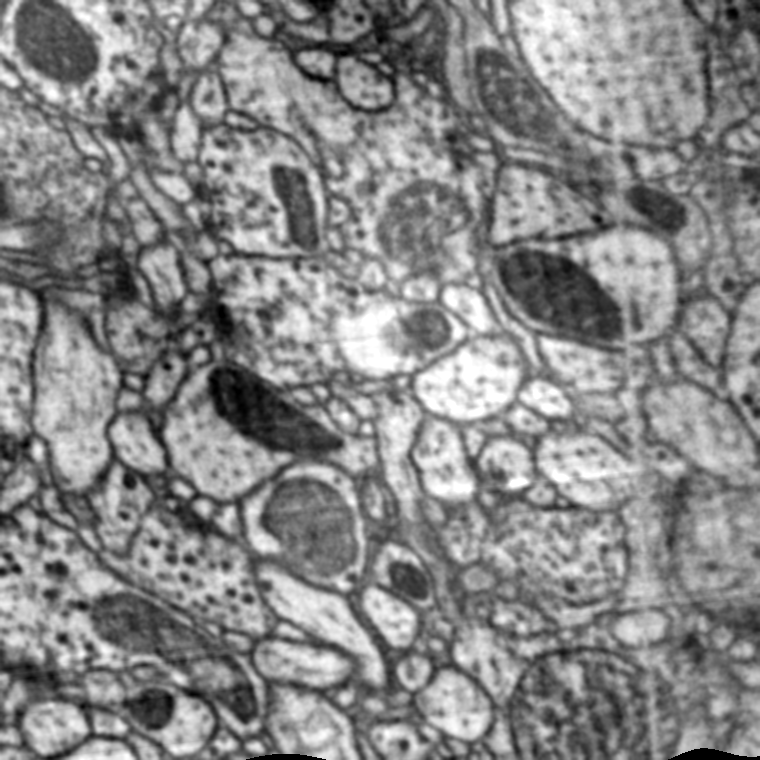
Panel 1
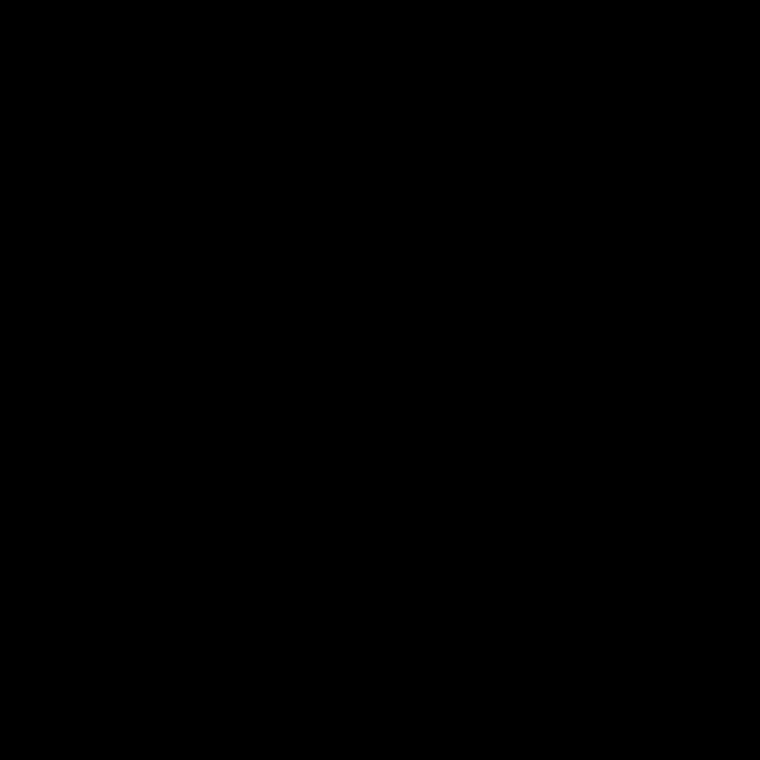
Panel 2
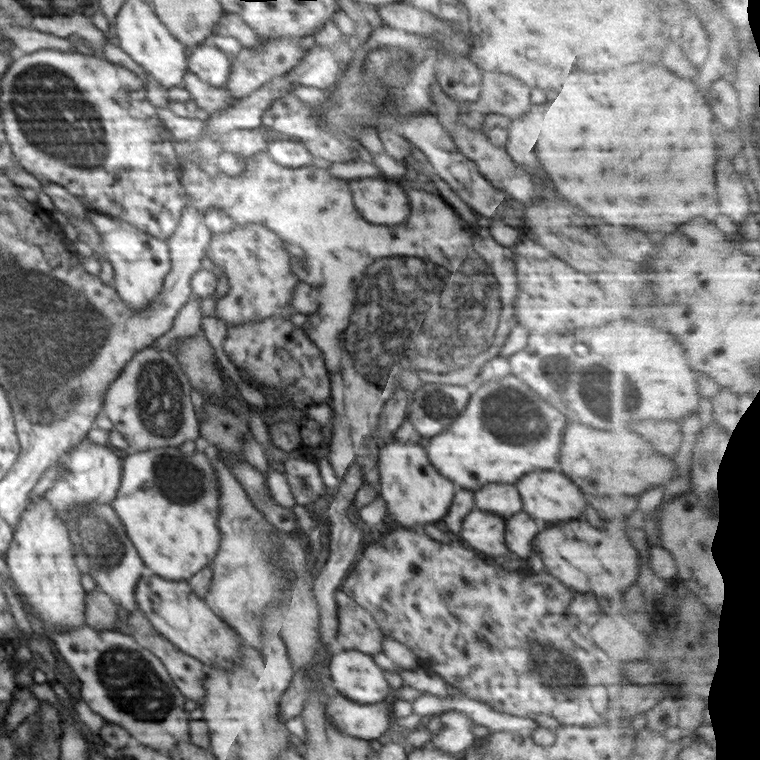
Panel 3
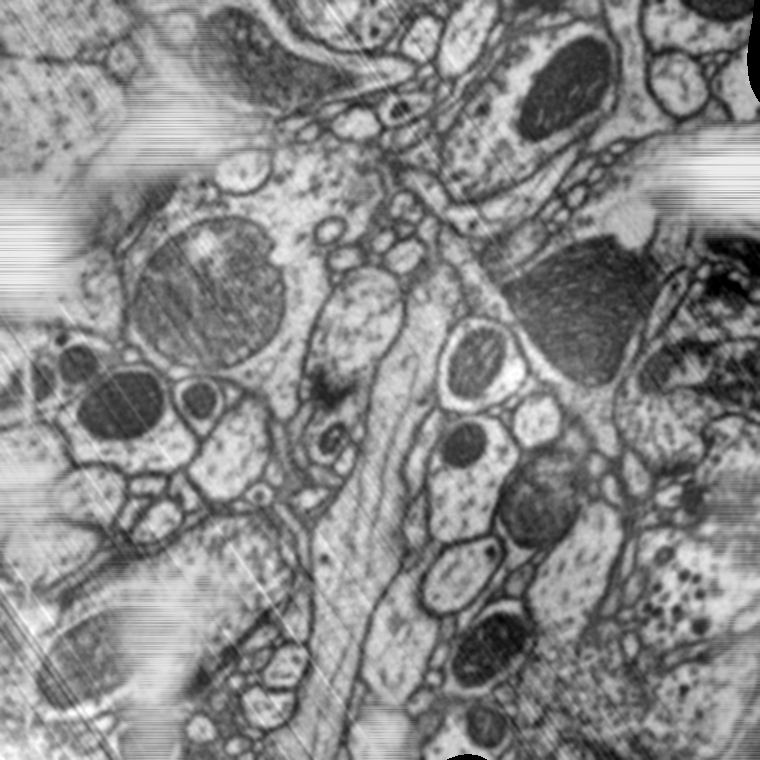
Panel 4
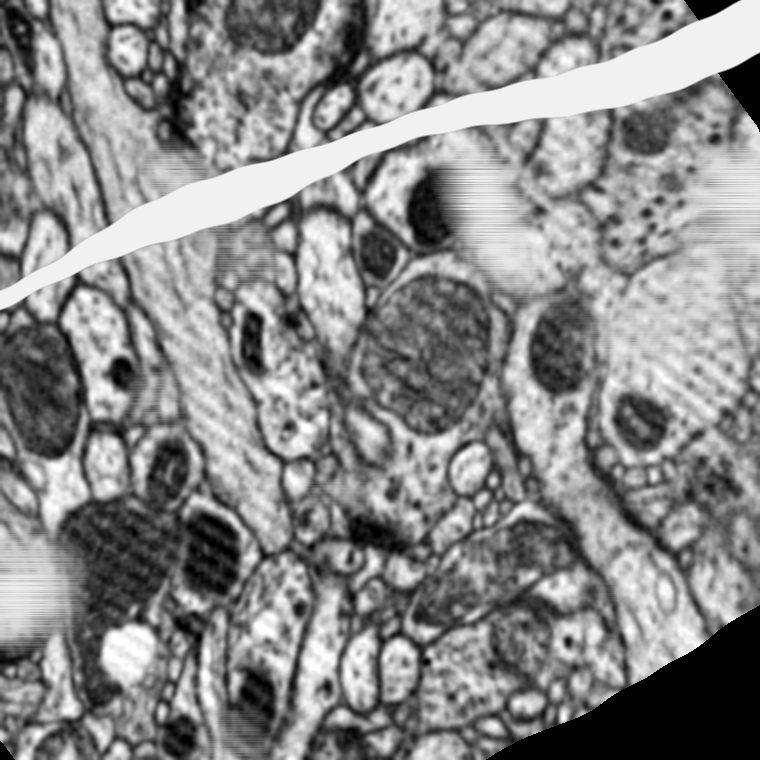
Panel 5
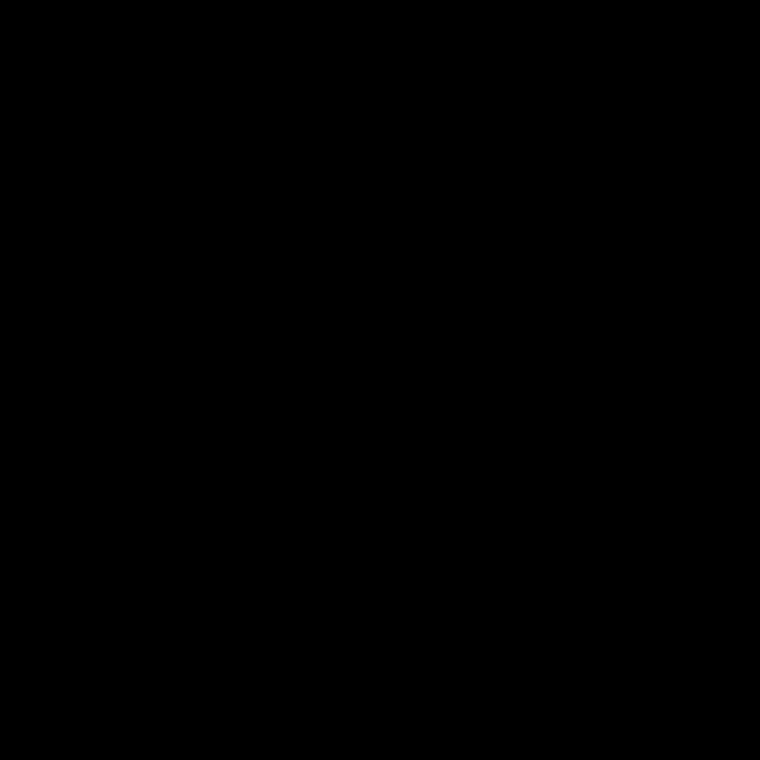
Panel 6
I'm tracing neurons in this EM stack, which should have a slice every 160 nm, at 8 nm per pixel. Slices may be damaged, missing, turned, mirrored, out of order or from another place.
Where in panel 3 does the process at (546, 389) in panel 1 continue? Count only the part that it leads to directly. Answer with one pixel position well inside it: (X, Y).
(550, 497)

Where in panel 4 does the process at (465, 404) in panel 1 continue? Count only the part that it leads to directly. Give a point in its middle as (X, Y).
(126, 418)

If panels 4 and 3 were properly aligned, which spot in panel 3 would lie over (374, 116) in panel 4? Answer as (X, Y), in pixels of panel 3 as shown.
(258, 153)

